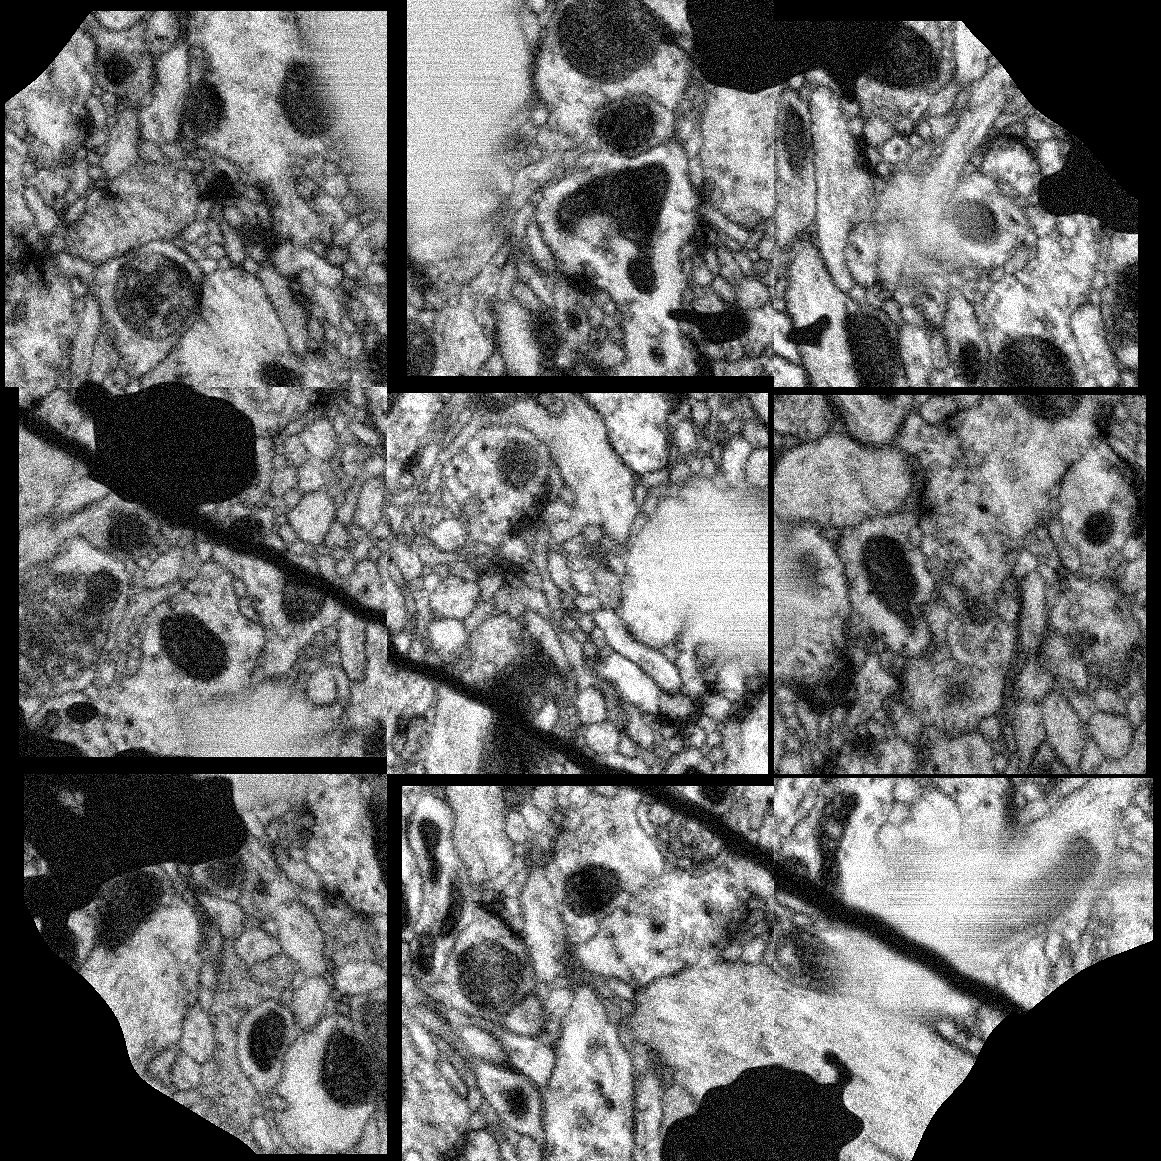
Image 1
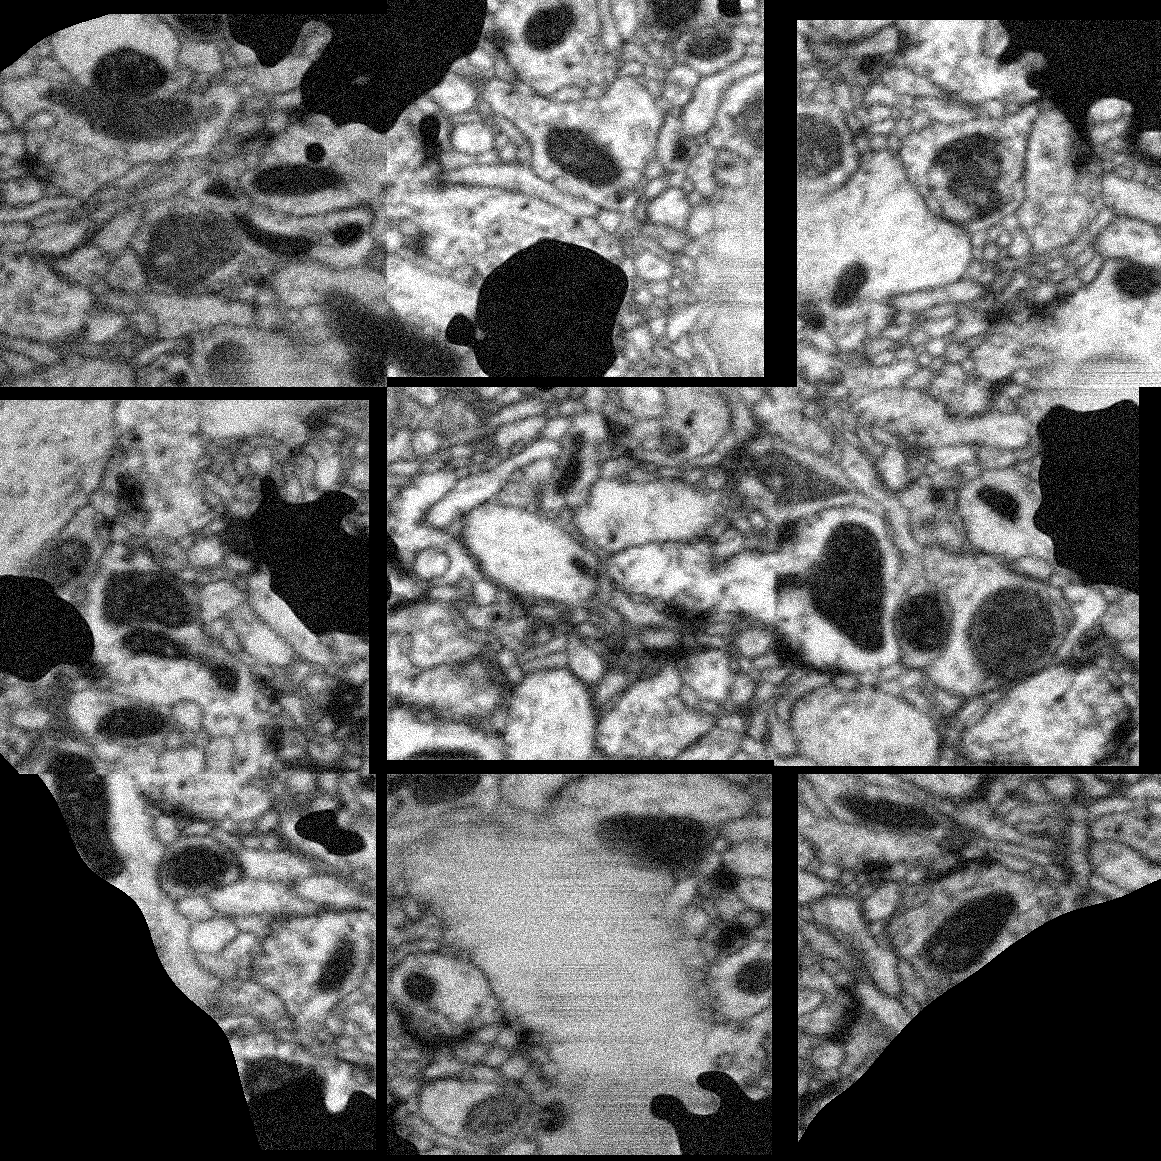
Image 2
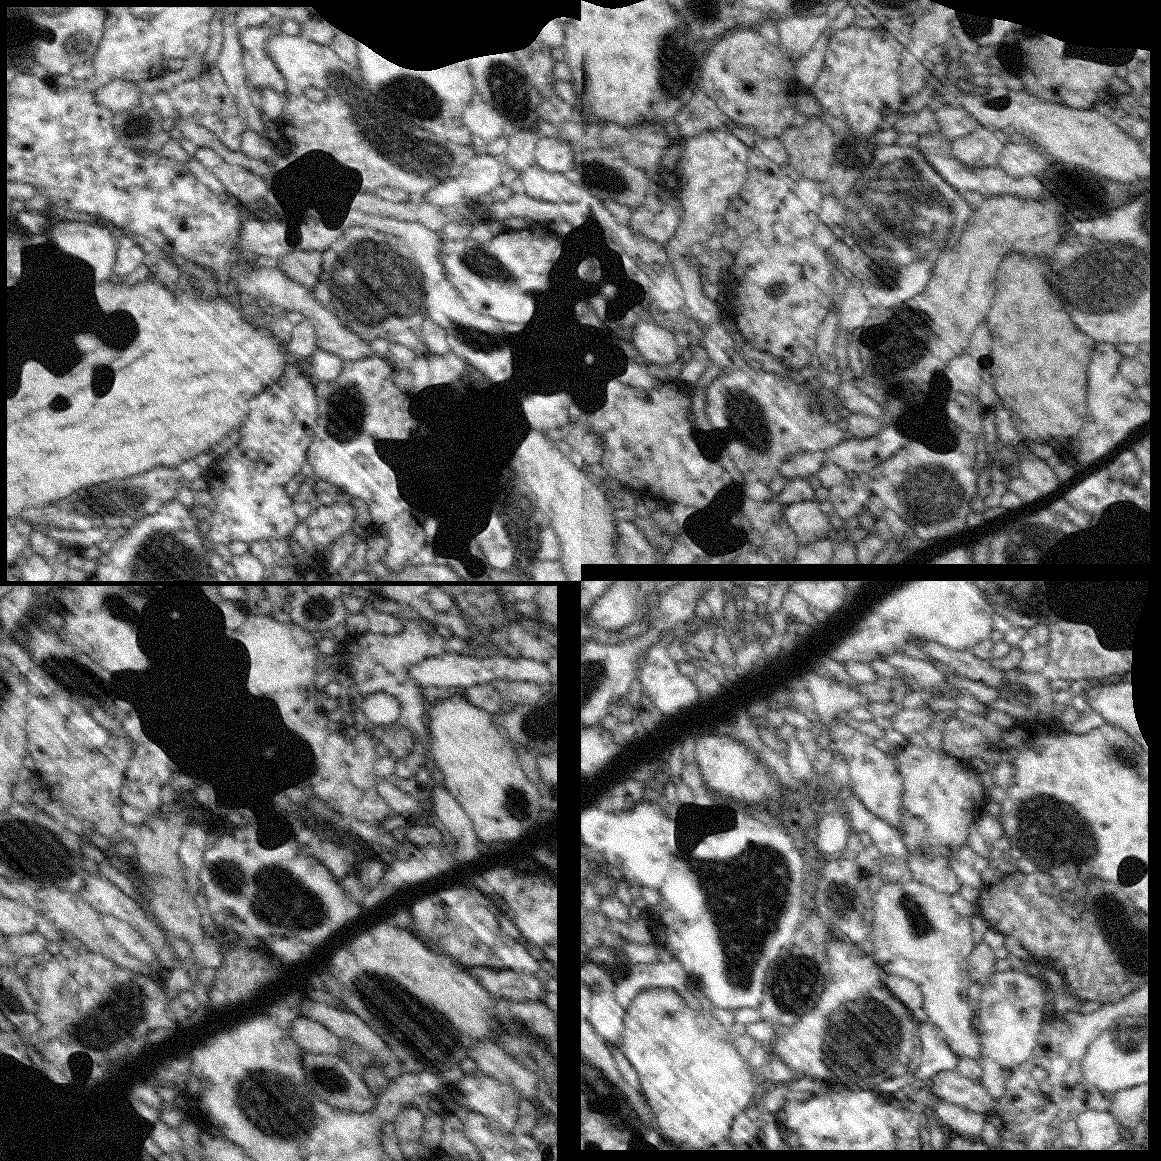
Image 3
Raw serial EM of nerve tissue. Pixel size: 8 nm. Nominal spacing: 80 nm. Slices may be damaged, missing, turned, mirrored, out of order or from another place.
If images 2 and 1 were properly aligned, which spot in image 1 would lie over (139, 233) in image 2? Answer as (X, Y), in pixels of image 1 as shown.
(491, 1026)

